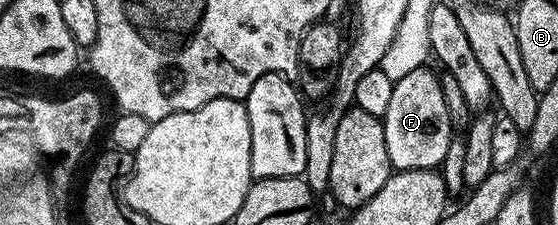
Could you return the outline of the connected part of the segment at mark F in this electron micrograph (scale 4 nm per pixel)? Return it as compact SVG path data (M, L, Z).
M429 68L409 72L407 76L393 84L391 104L387 104L385 139L389 165L398 170L432 170L440 167L451 152L449 146L455 131L447 112L447 95L441 79Z

